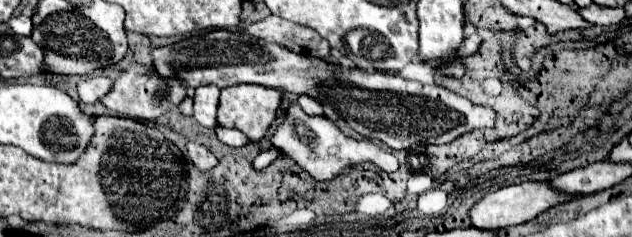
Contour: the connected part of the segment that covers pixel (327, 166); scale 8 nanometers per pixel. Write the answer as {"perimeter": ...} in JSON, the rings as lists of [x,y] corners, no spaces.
{"perimeter":[[[293,105],[287,111],[287,115],[283,115],[283,125],[277,127],[271,141],[275,149],[291,157],[315,181],[333,181],[337,175],[341,175],[343,169],[361,165],[361,163],[373,163],[377,169],[387,173],[393,173],[399,167],[397,157],[389,151],[383,151],[375,141],[351,139],[345,133],[341,133],[337,125],[333,125],[327,117],[309,117],[301,111],[299,105]]]}

